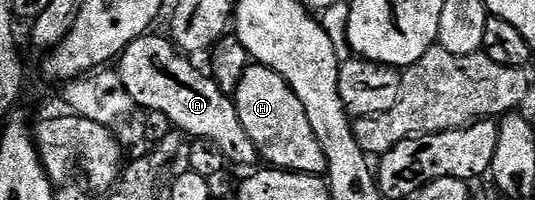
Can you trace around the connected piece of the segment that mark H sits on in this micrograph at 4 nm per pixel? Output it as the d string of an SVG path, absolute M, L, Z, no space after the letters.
M250 64L232 97L240 124L244 124L244 132L248 132L263 163L279 170L292 170L295 174L322 176L327 173L324 148L316 132L312 132L312 124L308 122L304 104L300 104L300 96L292 92L284 76L272 72L272 68L267 66Z

